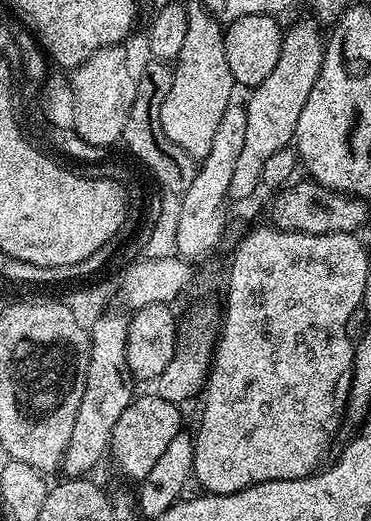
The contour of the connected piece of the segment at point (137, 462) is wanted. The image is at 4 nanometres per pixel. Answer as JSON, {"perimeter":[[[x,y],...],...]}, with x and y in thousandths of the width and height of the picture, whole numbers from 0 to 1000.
{"perimeter":[[[426,752],[383,756],[356,764],[348,783],[337,783],[337,791],[326,791],[315,804],[315,814],[305,814],[294,858],[296,885],[310,885],[313,898],[337,916],[364,917],[361,921],[402,914],[412,891],[423,891],[426,879],[442,871],[445,858],[466,846],[466,837],[488,829],[491,818],[482,816],[493,810],[482,797],[485,781],[474,774],[445,768]]]}

